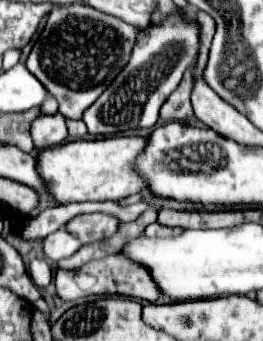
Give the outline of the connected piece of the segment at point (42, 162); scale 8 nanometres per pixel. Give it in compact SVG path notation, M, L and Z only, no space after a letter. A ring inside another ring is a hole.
M145 137L69 141L43 149L37 155L37 173L47 187L47 195L61 205L75 201L117 201L145 189L145 181L133 171L135 157L143 151L143 145Z

